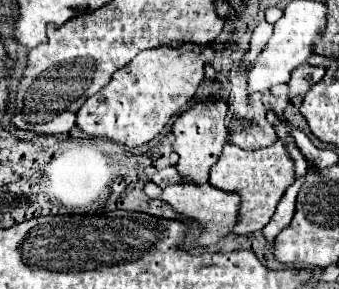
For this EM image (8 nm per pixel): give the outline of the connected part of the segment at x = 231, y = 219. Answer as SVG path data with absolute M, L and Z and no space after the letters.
M146 183L144 187L146 195L150 195L152 199L162 199L166 203L170 203L176 211L184 213L188 219L196 219L202 223L202 235L198 239L200 245L208 247L214 245L216 241L220 241L222 237L230 235L234 231L234 225L238 221L238 207L242 203L242 199L238 197L238 193L226 193L222 189L214 189L214 185L206 183L206 185L186 185L186 183L178 183L178 185L170 185L166 189L154 185L154 183Z

